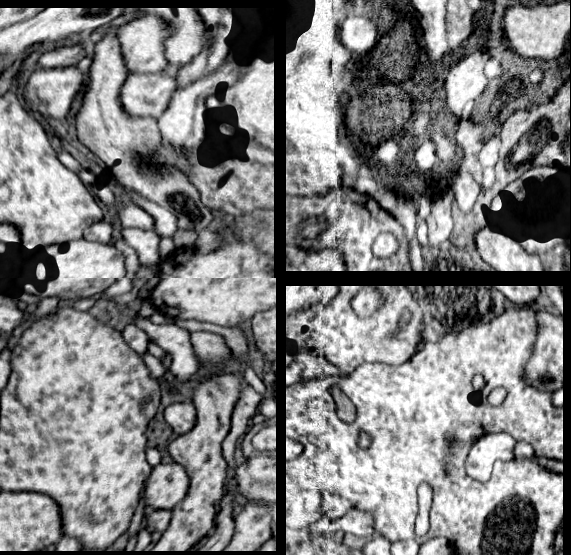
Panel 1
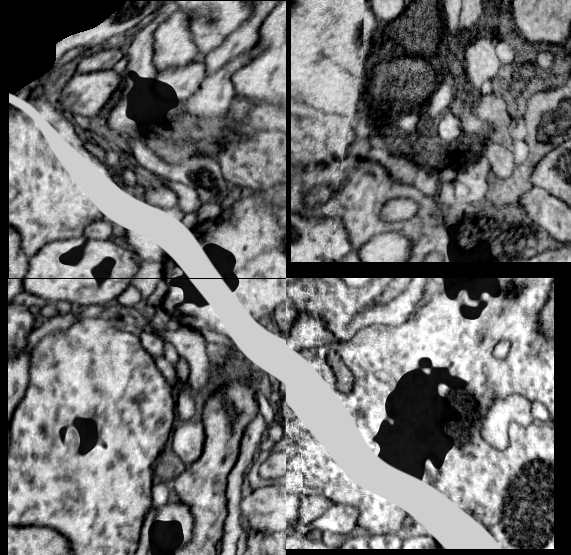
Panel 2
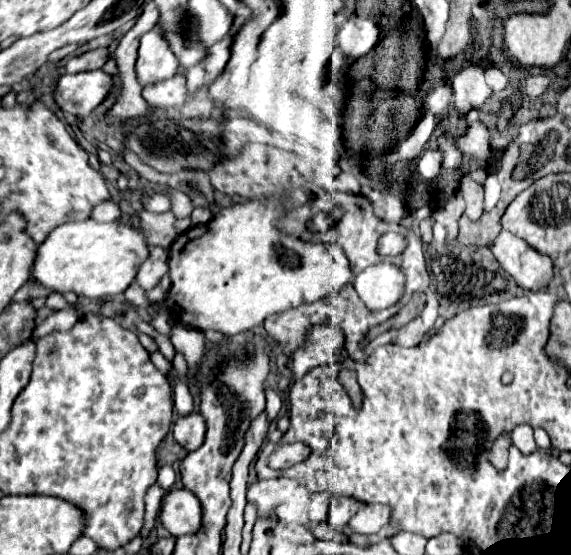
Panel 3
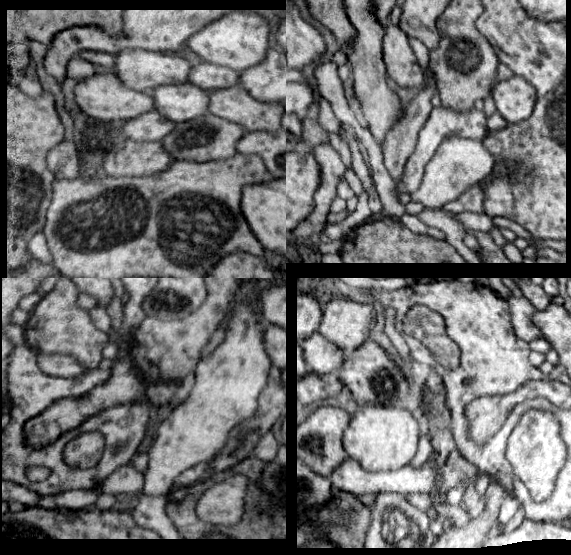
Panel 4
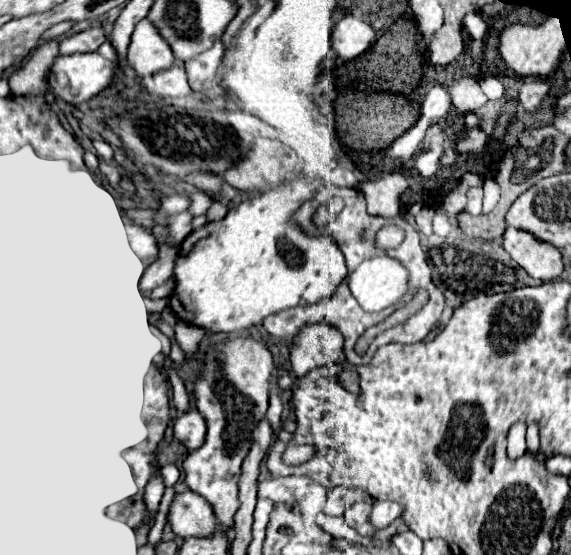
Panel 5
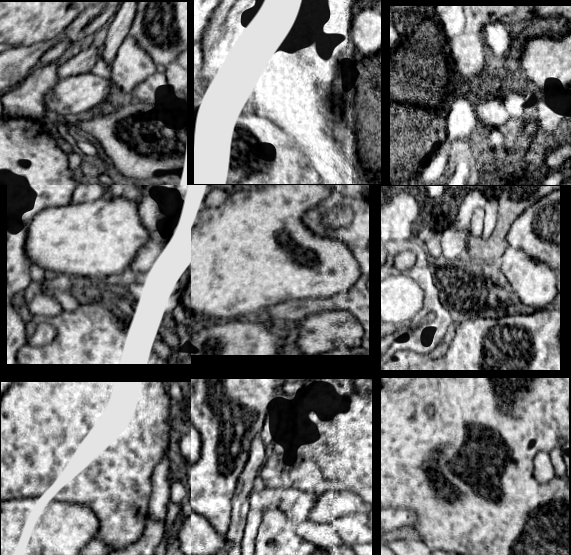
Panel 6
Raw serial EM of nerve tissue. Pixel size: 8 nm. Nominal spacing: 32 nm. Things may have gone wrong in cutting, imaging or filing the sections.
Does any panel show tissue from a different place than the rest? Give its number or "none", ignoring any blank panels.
4

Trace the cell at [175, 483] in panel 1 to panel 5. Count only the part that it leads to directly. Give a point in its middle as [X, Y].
[190, 515]

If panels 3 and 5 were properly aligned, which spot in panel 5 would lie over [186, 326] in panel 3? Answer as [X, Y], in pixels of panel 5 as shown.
[185, 324]

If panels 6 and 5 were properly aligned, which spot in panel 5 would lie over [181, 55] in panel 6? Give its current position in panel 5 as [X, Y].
[205, 57]

